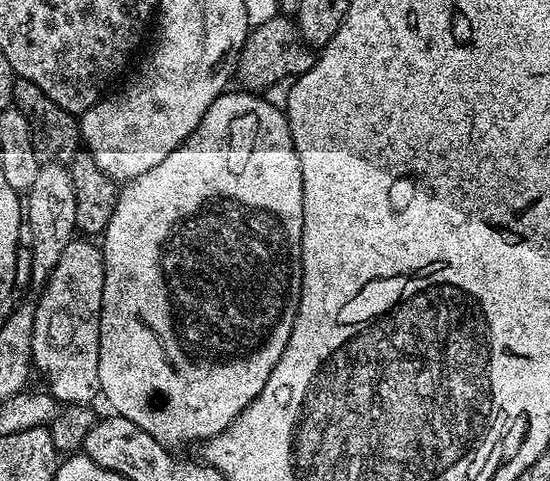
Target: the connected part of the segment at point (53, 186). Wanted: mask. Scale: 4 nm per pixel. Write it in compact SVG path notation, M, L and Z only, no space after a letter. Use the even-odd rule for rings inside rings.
M46 163L41 166L34 185L26 192L26 235L32 238L32 283L36 289L43 288L58 257L66 245L70 245L76 229L76 194L72 184L71 170L62 163Z

